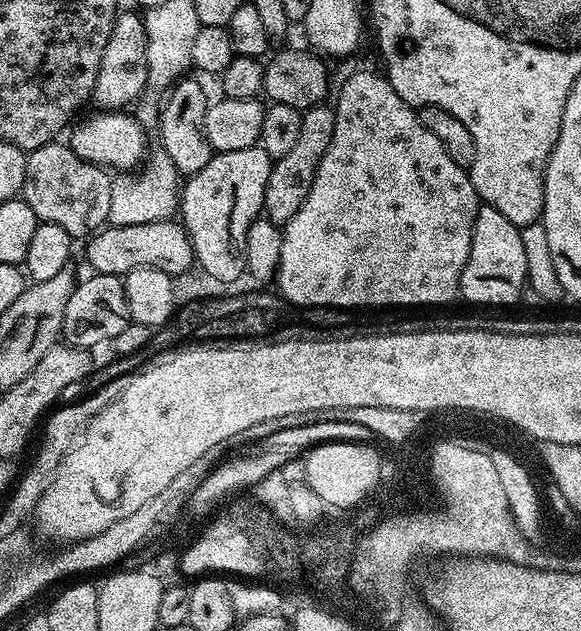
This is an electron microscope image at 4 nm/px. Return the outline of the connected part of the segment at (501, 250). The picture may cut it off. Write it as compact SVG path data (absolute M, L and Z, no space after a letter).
M482 206L476 212L474 218L474 230L472 231L472 245L470 246L470 258L460 275L461 297L465 296L472 304L489 304L492 308L504 308L507 304L516 304L520 295L528 288L528 267L526 266L526 250L522 246L522 234L510 218L503 216L500 211L487 206Z

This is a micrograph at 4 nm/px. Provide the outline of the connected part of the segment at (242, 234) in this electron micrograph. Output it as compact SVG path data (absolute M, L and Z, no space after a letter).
M258 146L217 152L202 170L183 181L179 219L192 243L192 255L198 268L200 264L201 270L220 284L232 284L245 275L246 234L261 215L273 163L266 150Z

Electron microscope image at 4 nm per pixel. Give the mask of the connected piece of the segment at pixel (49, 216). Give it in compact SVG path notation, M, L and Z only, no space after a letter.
M60 143L43 144L28 153L22 199L30 206L30 210L34 210L37 221L62 226L62 230L66 230L66 234L74 238L88 238L109 223L110 190L114 180L101 165L83 160L67 143Z

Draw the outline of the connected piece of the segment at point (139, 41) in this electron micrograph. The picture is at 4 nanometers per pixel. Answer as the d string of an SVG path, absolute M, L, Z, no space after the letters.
M121 11L110 30L110 42L102 54L91 98L91 103L97 104L101 113L118 112L127 109L127 104L135 105L141 99L139 96L148 88L144 17L139 11L136 12Z

